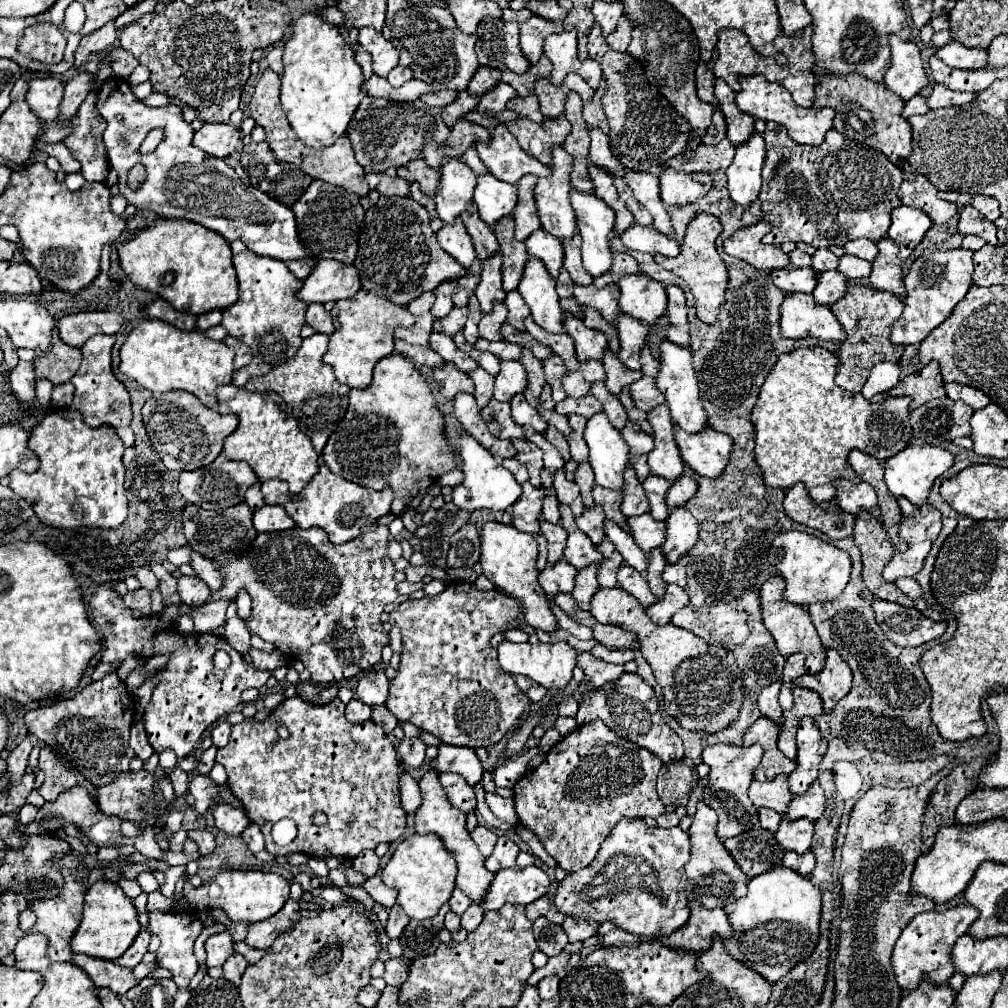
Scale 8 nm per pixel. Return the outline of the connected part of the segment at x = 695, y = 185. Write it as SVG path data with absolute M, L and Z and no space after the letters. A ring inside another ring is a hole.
M662 166L660 172L660 198L664 204L688 204L702 198L710 186L712 176L708 172L676 172L670 166Z

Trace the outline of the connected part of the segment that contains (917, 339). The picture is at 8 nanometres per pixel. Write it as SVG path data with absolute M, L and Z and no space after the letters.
M964 248L928 252L916 258L904 276L904 286L906 286L904 312L892 324L890 342L894 346L920 344L928 332L932 332L946 318L950 318L954 306L966 296L972 284L970 274L972 274L972 252Z

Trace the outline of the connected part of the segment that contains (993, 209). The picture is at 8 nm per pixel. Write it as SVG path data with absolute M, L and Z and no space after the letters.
M976 194L976 196L972 198L972 206L974 206L986 220L990 220L990 222L994 222L994 220L1000 216L1000 212L998 212L998 202L996 202L994 198L990 198L990 196Z

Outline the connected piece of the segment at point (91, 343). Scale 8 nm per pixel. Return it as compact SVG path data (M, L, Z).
M96 334L88 338L88 342L82 346L80 370L72 378L72 384L76 386L76 390L74 390L74 402L70 408L80 410L80 414L84 416L84 422L92 428L102 424L108 424L112 428L126 428L130 426L130 420L132 420L128 390L112 372L112 360L110 360L112 346L114 346L114 336Z

